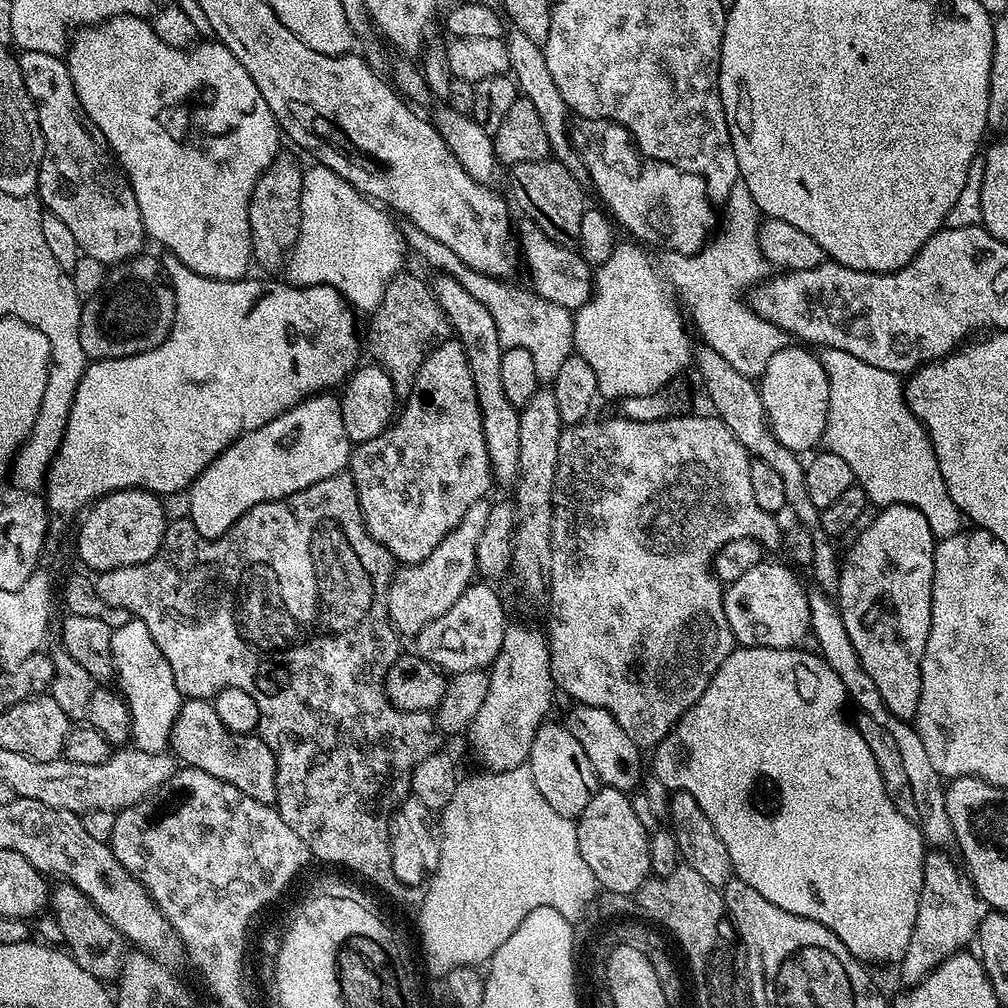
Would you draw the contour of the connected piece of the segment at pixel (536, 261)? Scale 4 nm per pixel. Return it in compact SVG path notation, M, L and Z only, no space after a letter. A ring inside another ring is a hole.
M524 222L521 228L519 225L518 248L522 253L523 267L528 267L528 276L532 279L531 291L537 296L550 302L558 302L558 306L569 310L580 308L591 298L594 272L578 251L567 244L559 244L546 238L546 234L542 234L542 230L538 230L538 226L531 222Z

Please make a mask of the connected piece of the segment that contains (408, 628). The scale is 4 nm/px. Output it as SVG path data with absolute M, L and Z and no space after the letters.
M487 499L474 502L462 522L434 550L430 558L422 558L417 564L406 564L395 569L392 583L388 585L388 617L401 637L414 638L434 618L442 618L458 598L462 598L468 585L473 583L476 571L476 547L482 530L486 527L486 518L490 518L492 504Z

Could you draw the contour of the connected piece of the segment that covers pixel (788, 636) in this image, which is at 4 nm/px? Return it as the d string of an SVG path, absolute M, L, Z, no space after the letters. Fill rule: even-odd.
M765 562L753 566L738 582L724 588L726 622L730 622L732 639L741 648L795 648L803 645L810 635L812 611L808 601L809 589L784 564Z

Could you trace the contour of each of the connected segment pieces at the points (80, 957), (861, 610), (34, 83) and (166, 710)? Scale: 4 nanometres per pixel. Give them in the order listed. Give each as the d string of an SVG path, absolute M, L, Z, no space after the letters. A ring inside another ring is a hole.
M63 882L57 883L57 885L57 888L55 885L50 892L50 915L58 920L59 929L62 930L62 938L64 939L63 947L68 955L74 958L74 962L78 962L78 966L82 966L82 970L86 970L86 974L90 974L95 980L101 982L115 981L119 977L120 968L124 964L126 955L126 941L124 937L100 913L98 906L94 906L90 902L90 898L86 898L86 894L82 894L82 890L78 890L72 884Z
M891 504L889 508L881 508L878 518L874 518L866 530L858 534L858 538L850 544L848 557L843 557L840 565L840 590L838 593L838 611L842 622L846 626L846 634L850 634L850 642L858 654L858 662L862 662L862 670L874 678L874 686L878 686L878 694L886 702L886 706L898 717L911 721L918 710L918 702L922 694L922 678L920 677L920 663L922 654L926 654L926 638L930 634L930 614L932 613L932 575L934 574L934 554L938 541L932 535L926 517L918 514L914 506L905 504Z
M21 51L18 56L22 70L22 82L26 82L26 90L38 110L38 126L44 139L42 166L38 170L38 199L47 211L58 214L66 227L74 234L83 255L98 258L106 266L123 264L133 256L145 251L146 233L142 222L142 210L138 210L138 198L134 198L134 190L130 186L123 168L116 162L112 147L108 140L90 122L90 114L82 110L82 102L78 102L78 94L74 90L74 82L70 78L67 63L59 56L42 54L41 52Z
M135 618L126 622L126 626L112 629L110 650L115 679L120 679L118 692L128 703L128 713L132 719L131 743L138 750L146 750L146 754L167 753L172 727L182 703L170 662L166 662L162 650L158 650L158 642L154 642L146 622Z

